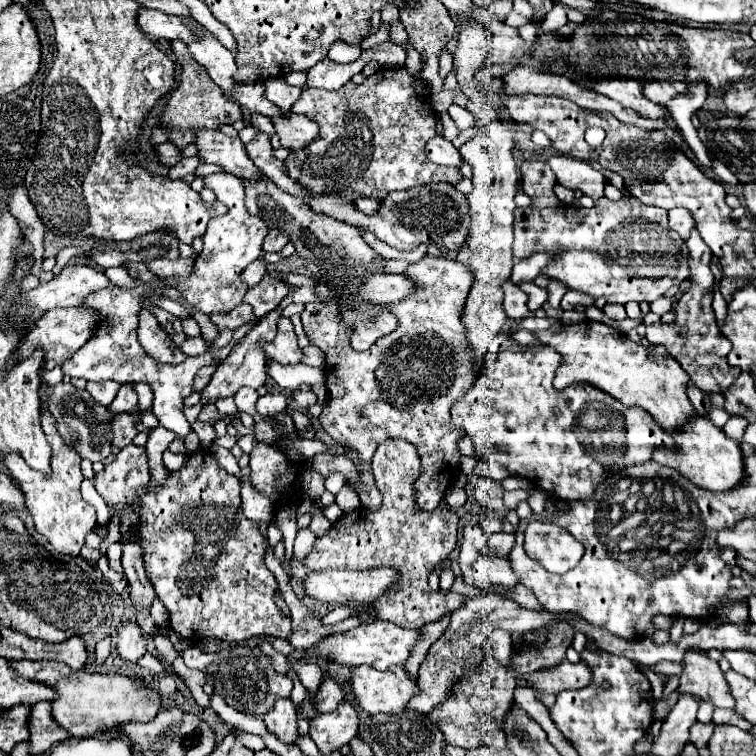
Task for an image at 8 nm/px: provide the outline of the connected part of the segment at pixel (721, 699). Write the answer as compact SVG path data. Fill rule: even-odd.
M688 652L684 656L684 670L680 674L680 690L686 694L696 694L706 702L712 702L716 708L732 708L734 698L726 686L724 674L718 662L710 660L704 654Z

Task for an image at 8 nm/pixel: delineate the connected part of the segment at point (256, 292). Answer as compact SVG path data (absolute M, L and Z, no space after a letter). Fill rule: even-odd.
M264 278L258 286L250 288L244 294L244 302L252 306L252 312L256 316L256 320L264 318L268 312L276 310L278 304L284 300L284 296L288 294L288 286L274 280L274 278Z

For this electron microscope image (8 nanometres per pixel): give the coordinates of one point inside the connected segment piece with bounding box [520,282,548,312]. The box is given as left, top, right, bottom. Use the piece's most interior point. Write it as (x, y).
(537, 296)

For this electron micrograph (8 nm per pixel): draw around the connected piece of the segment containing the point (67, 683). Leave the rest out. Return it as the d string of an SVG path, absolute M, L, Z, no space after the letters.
M10 660L10 668L24 680L50 686L56 696L52 698L52 718L74 738L88 738L102 730L116 730L124 722L148 722L160 710L160 698L144 688L140 680L118 674L88 674L86 670L72 670L62 662L30 662Z

